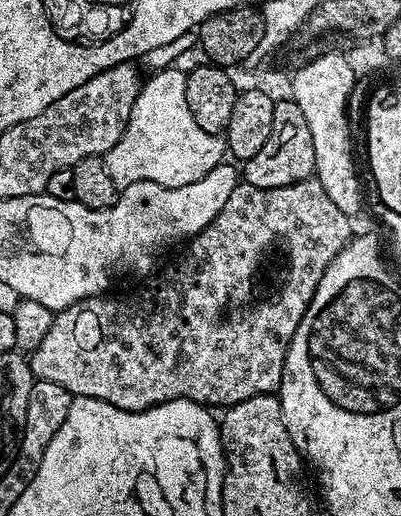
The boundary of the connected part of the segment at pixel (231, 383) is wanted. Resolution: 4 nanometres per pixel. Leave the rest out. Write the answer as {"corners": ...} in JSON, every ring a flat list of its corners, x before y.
{"corners":[[312,176,304,182,298,182,285,188,257,188,241,184,229,196,229,201,221,212,217,212,215,219,190,239,191,254,183,258,183,263,164,280,159,286,159,302,151,294,131,294,127,299,111,298,112,296,96,296,86,298,84,302,73,304,69,308,55,314,49,332,45,332,45,340,37,349,30,351,29,361,31,372,40,382,61,384,61,388,68,390,77,398,96,398,105,400,122,410,147,410,150,406,160,406,162,402,172,402,178,398,187,398,191,402,201,402,208,408,226,408,236,406,241,400,249,400,258,394,275,394,283,379,285,356,291,343,291,337,297,332,297,324,305,316,309,304,313,300,313,292,317,292,317,284,344,246,351,241,353,229,352,219,329,196,325,196,325,188,321,188,319,179]]}

